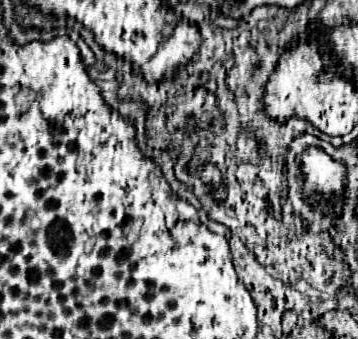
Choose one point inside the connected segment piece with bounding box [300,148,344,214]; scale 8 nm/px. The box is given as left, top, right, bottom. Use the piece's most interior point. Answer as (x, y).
(322, 176)

